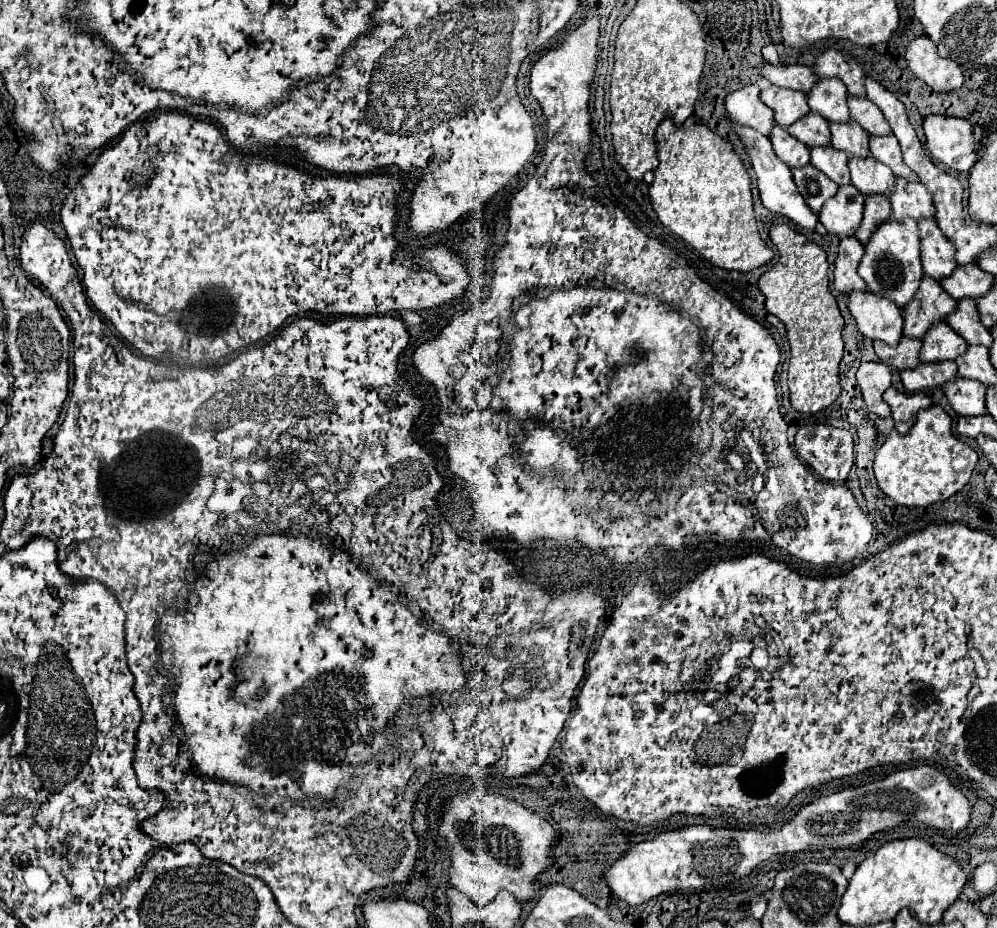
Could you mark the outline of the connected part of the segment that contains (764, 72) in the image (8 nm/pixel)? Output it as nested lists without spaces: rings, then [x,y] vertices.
[[[761,63],[757,73],[773,85],[787,87],[787,89],[797,89],[797,91],[809,91],[809,87],[817,81],[817,75],[813,75],[813,71],[805,65]]]

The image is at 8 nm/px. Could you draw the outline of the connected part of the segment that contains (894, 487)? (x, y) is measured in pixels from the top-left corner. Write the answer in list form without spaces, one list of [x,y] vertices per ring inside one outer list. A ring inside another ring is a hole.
[[[931,405],[917,413],[917,421],[907,435],[899,435],[895,429],[889,433],[875,453],[873,473],[879,489],[895,503],[905,507],[927,507],[961,491],[975,465],[977,453],[953,435],[951,417],[941,407]]]

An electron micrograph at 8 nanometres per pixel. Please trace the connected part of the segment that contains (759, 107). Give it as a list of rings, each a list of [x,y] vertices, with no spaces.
[[[755,83],[743,85],[725,97],[727,115],[741,125],[753,127],[763,135],[769,135],[773,123],[773,111],[759,99],[759,87]]]

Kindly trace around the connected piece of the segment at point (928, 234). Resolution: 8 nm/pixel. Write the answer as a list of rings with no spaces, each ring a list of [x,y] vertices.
[[[919,219],[917,221],[919,239],[921,239],[921,265],[923,271],[939,281],[941,277],[947,277],[957,267],[953,259],[953,245],[941,235],[941,229],[937,227],[935,219]]]

